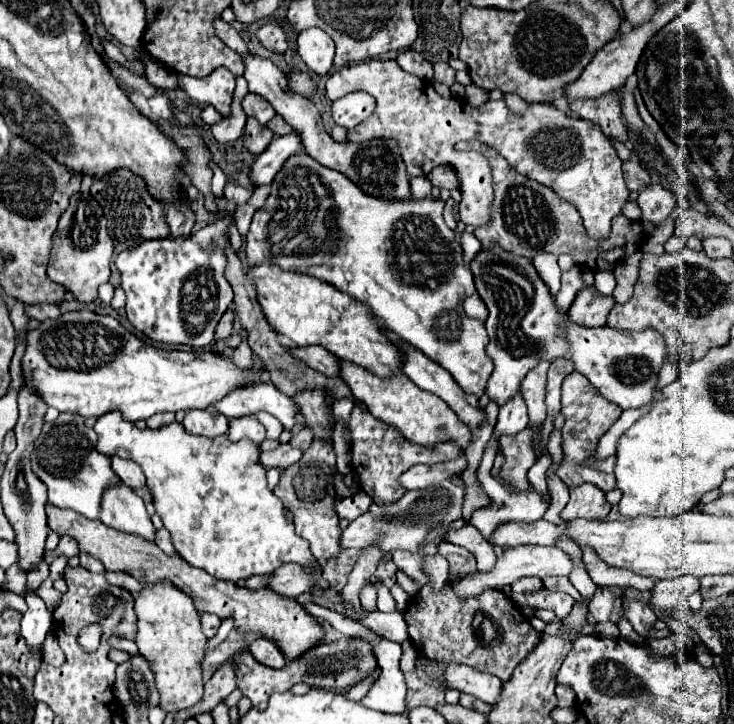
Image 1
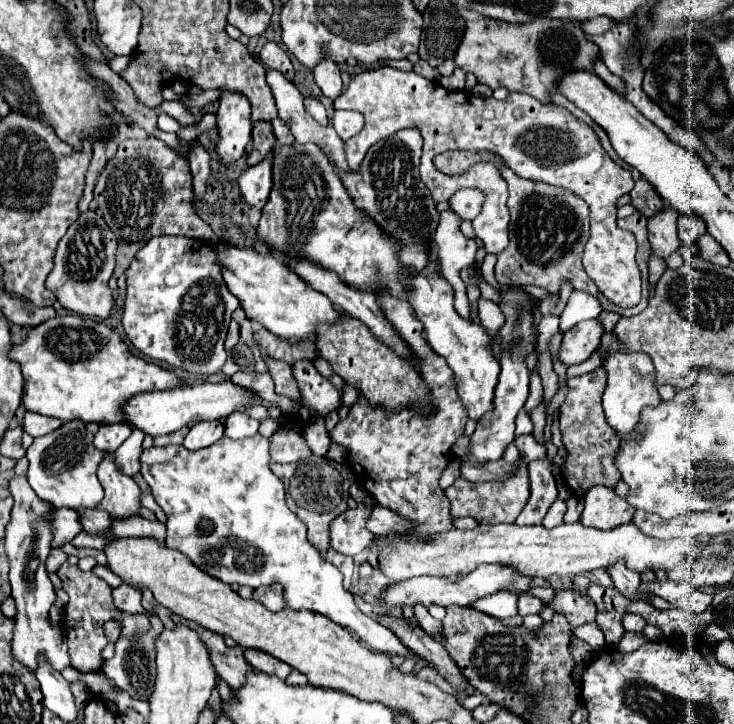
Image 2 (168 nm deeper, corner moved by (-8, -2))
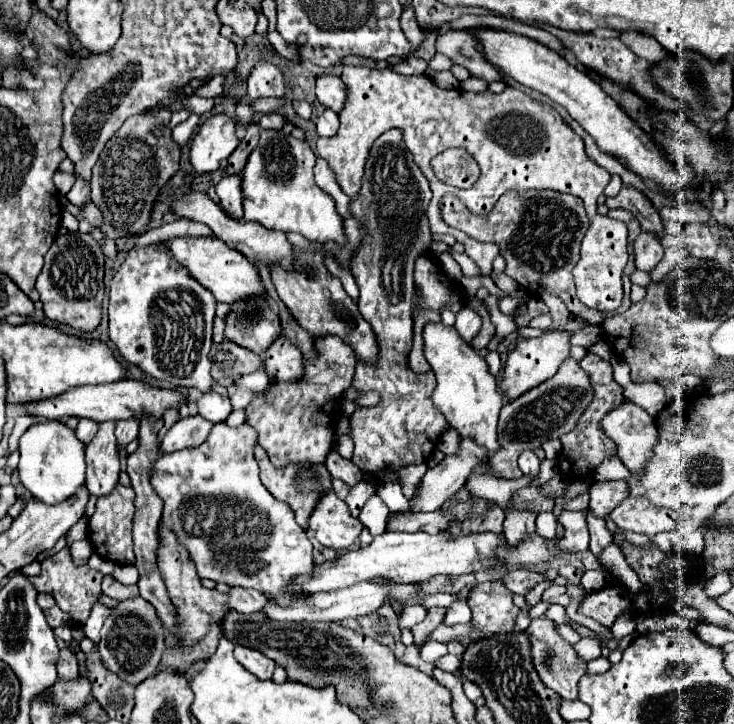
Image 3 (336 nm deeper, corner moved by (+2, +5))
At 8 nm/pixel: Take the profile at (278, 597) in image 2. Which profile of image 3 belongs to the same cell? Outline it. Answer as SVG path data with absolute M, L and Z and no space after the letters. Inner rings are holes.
M160 524L158 538L160 538L160 546L156 550L158 552L158 568L160 568L160 574L166 582L168 596L176 608L176 616L178 616L180 626L176 632L172 632L176 642L178 642L178 648L164 652L156 672L172 670L178 674L188 674L192 664L196 664L198 660L208 660L216 652L216 646L218 646L220 638L224 636L222 620L220 620L222 616L226 616L230 610L240 612L240 614L258 612L264 608L264 604L268 600L264 594L254 592L254 590L246 590L246 588L230 588L230 594L220 594L218 590L204 588L198 574L196 574L196 566L194 566L190 554L186 552L186 548L182 548L176 534L170 528L164 528Z

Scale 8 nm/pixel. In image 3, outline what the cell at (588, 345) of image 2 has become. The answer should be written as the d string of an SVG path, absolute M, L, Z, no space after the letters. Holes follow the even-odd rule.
M550 332L542 338L528 338L518 342L518 346L508 354L504 366L504 378L498 382L498 390L506 396L506 400L514 400L528 392L530 388L538 386L542 380L554 376L562 360L570 354L570 334L568 332Z

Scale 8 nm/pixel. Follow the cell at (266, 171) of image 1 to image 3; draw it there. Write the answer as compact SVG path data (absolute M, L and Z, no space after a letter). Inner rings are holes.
M224 176L216 184L216 194L220 198L218 206L234 220L242 220L242 188L240 176Z

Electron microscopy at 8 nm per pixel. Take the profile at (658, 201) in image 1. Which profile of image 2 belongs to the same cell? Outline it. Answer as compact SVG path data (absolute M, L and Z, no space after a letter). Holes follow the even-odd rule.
M666 205L656 215L648 217L648 241L652 245L652 253L658 257L668 257L674 249L680 247L678 235L676 235L676 223L680 213Z

